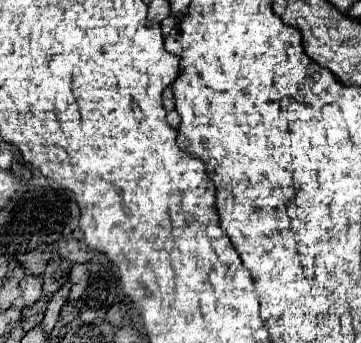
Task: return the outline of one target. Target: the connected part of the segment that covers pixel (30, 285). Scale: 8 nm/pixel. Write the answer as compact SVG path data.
M25 275L21 281L21 291L23 291L23 303L25 305L33 305L39 297L41 297L41 289L43 289L43 279L37 275Z

